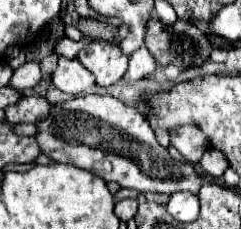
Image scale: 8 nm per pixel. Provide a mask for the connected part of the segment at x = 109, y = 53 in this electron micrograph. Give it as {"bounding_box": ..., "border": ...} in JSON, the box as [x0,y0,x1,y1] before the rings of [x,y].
{"bounding_box":[77,42,129,86],"border":[[[91,42],[77,54],[79,62],[95,74],[99,86],[111,86],[119,82],[127,70],[129,58],[119,46],[109,42]]]}

